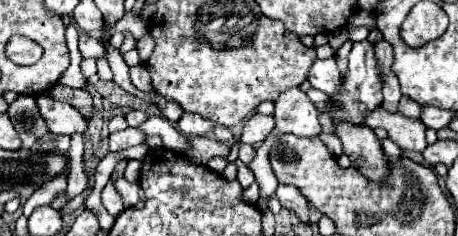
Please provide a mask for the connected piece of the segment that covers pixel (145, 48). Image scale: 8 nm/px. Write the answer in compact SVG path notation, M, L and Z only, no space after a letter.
M145 33L139 41L137 41L137 51L141 57L141 63L145 63L149 59L149 53L153 53L155 49L155 39L151 37L151 33Z

